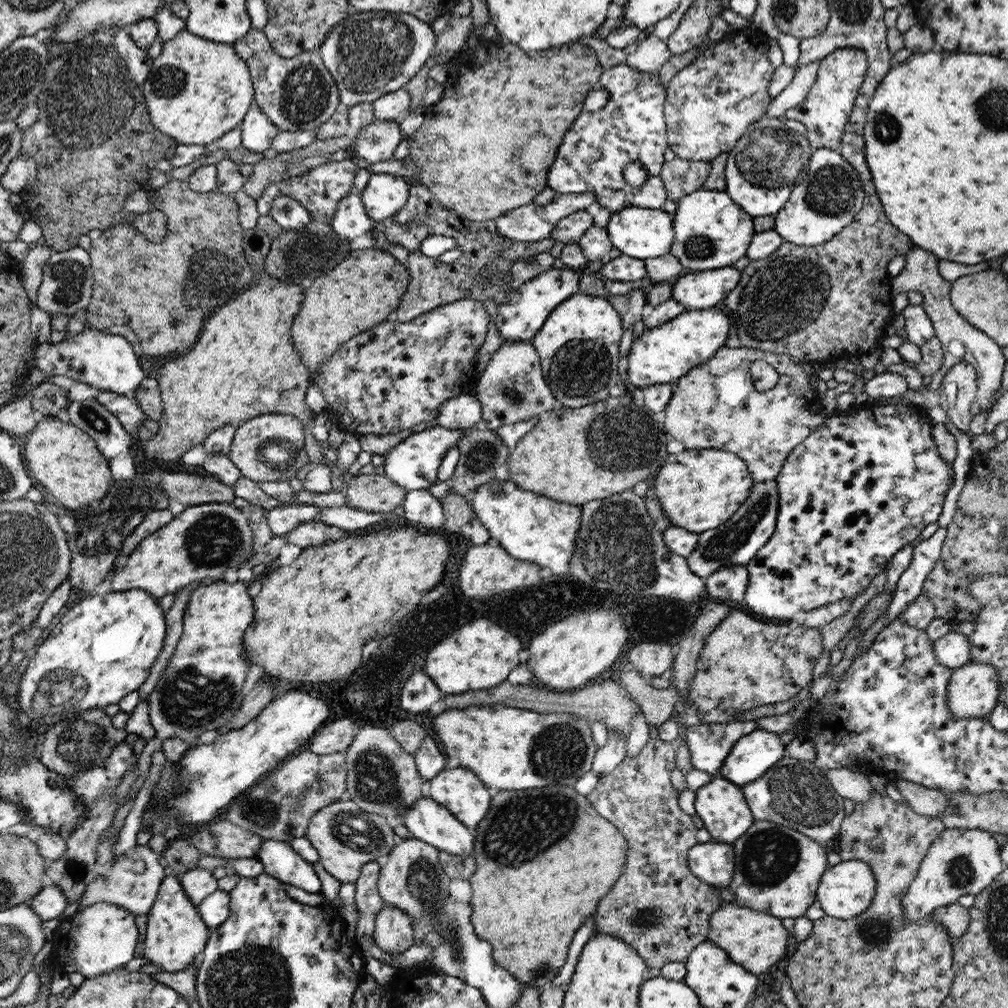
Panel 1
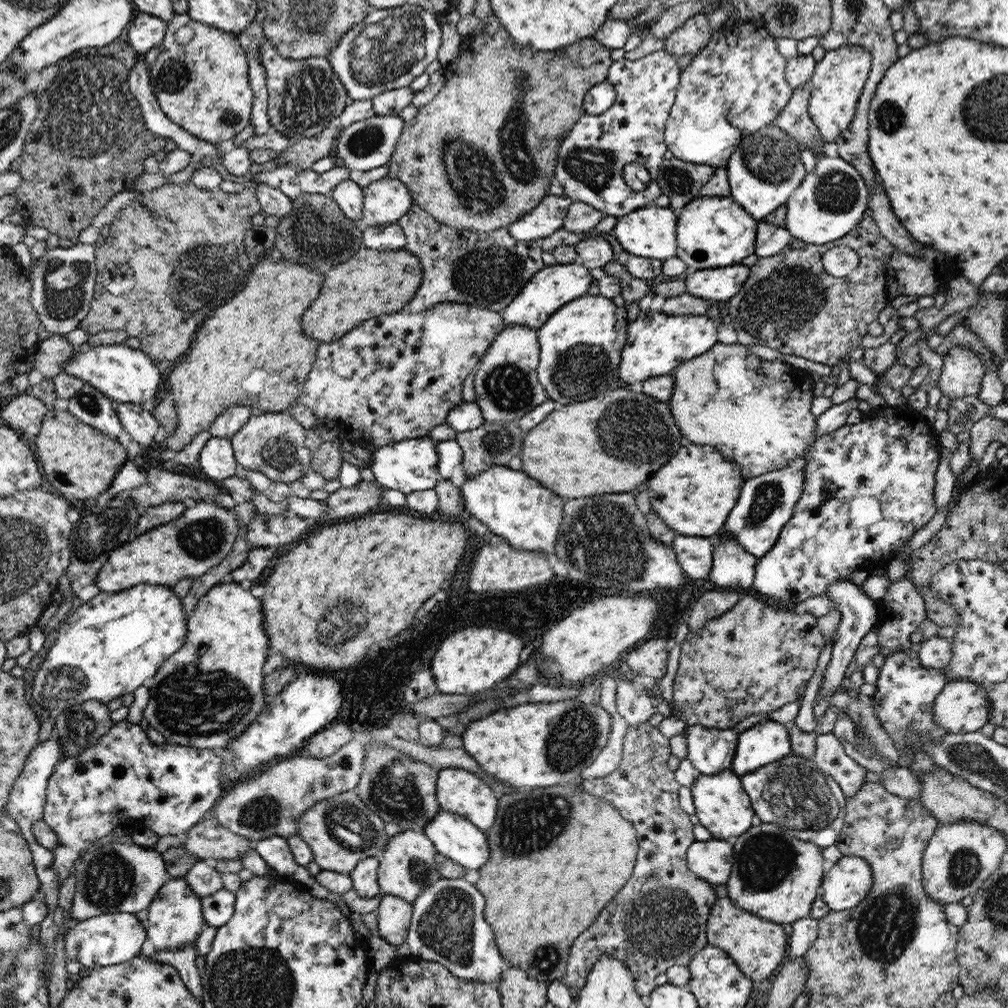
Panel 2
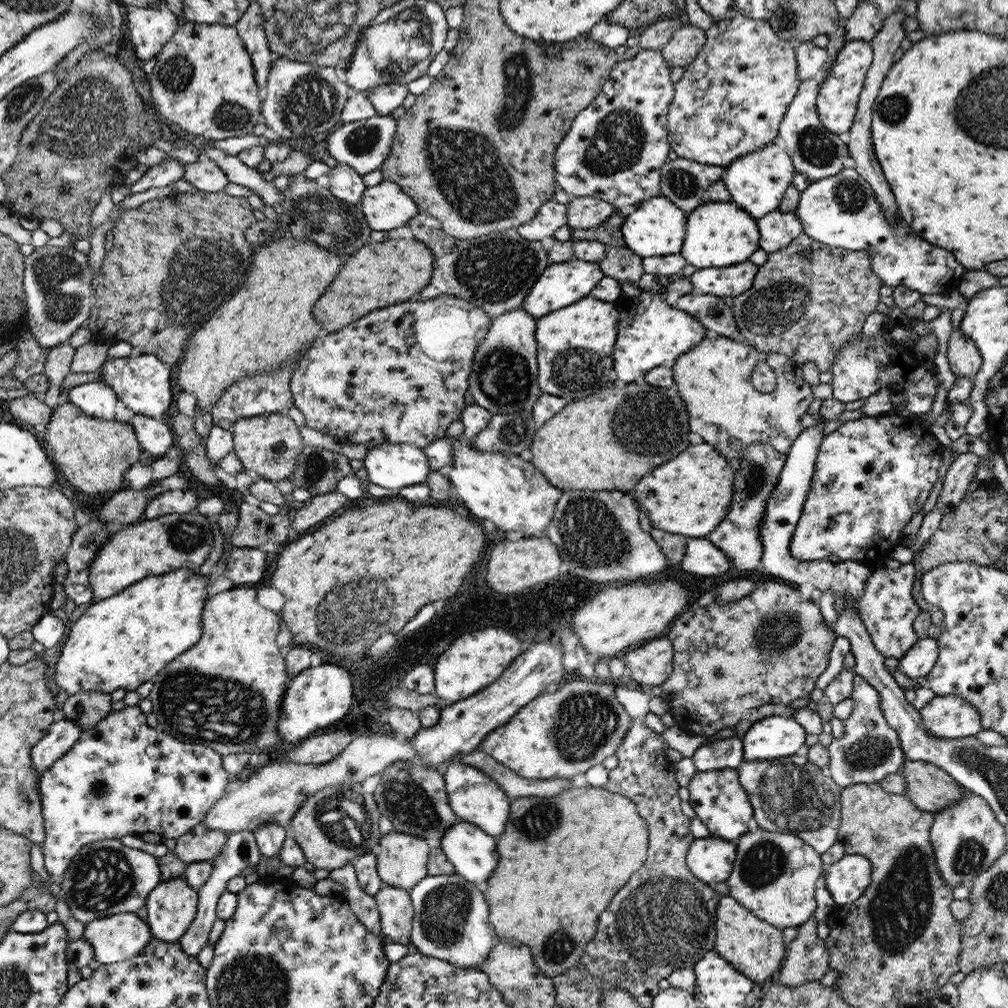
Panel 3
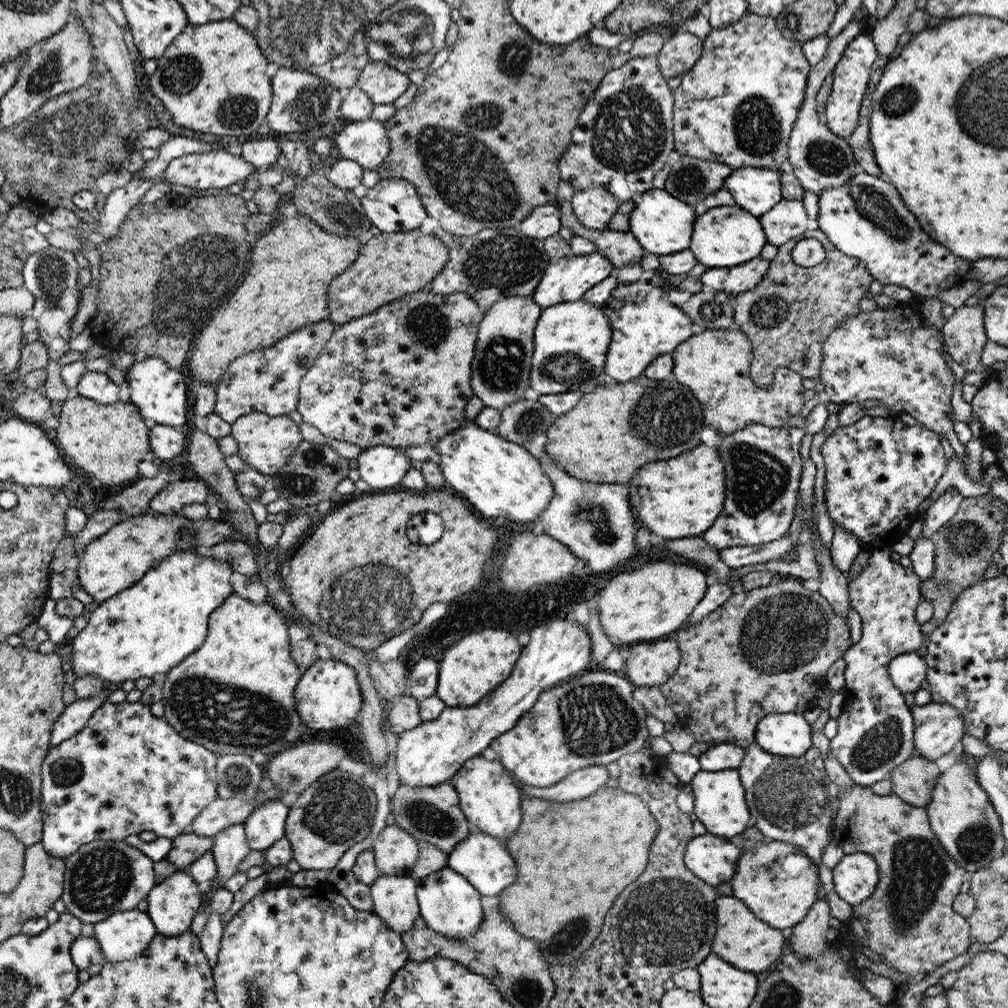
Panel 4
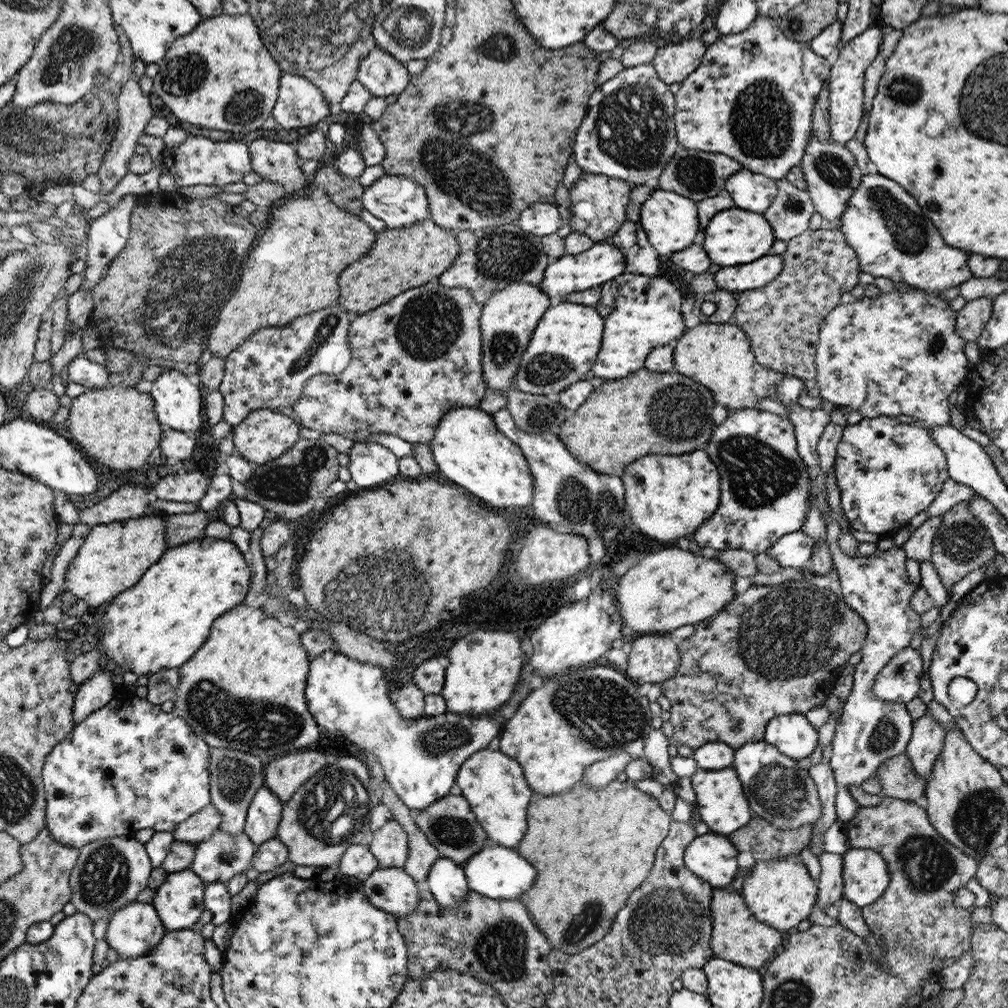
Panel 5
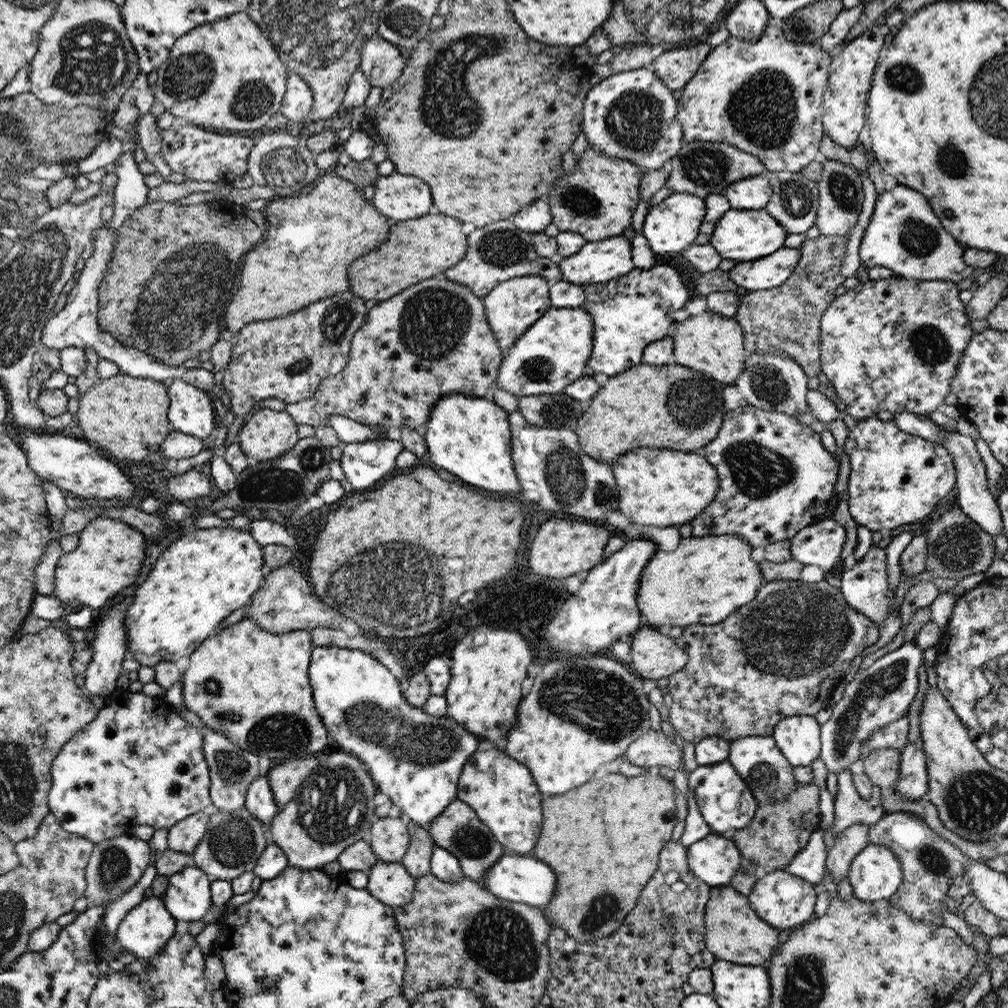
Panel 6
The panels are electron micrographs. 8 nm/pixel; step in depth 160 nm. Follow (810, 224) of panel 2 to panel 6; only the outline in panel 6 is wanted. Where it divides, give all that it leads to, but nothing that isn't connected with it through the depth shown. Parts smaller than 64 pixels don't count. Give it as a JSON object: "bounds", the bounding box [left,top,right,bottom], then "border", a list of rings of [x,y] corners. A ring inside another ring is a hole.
{"bounds":[859,183,975,283],"border":[[[897,183],[891,190],[885,190],[875,199],[869,223],[866,225],[859,246],[861,264],[870,269],[873,266],[889,268],[894,276],[915,278],[920,280],[940,280],[958,283],[964,278],[969,278],[975,267],[968,266],[963,261],[965,247],[942,226],[939,218],[933,214],[930,204],[925,196],[919,192]]]}

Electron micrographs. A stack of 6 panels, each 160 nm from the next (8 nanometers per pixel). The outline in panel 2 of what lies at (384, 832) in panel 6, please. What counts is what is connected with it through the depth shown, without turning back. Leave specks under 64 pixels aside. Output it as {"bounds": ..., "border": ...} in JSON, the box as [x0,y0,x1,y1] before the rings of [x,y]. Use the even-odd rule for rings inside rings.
{"bounds":[379,830,441,904],"border":[[[412,830],[401,831],[397,836],[390,838],[387,846],[379,856],[379,890],[384,895],[391,894],[392,896],[403,898],[404,901],[410,904],[414,903],[428,886],[432,886],[432,884],[441,879],[437,858],[441,858],[440,851],[436,850],[436,845],[426,835],[420,834],[420,832],[413,832]]]}

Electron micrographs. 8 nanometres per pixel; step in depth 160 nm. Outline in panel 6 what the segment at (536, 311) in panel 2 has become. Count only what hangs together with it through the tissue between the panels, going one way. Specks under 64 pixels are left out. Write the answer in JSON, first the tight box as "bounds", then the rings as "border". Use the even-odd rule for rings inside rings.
{"bounds":[557,234,635,286],"border":[[[623,234],[596,242],[587,242],[576,254],[557,259],[557,261],[561,280],[580,286],[608,283],[608,280],[628,274],[635,269],[631,259],[631,243]]]}

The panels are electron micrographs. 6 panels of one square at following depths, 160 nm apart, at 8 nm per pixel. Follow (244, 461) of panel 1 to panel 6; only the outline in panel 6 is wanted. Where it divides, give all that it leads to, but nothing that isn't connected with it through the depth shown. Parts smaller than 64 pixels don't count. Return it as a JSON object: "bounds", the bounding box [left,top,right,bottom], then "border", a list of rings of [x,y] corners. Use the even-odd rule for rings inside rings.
{"bounds":[237,408,299,461],"border":[[[258,408],[237,435],[247,456],[264,461],[290,450],[298,440],[299,427],[286,411]]]}

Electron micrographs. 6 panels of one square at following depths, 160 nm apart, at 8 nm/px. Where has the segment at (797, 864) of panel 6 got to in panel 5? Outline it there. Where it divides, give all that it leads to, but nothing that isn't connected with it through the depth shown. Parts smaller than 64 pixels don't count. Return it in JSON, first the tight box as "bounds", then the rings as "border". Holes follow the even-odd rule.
{"bounds":[809,758,838,834],"border":[[[823,758],[820,764],[810,767],[809,770],[809,775],[818,788],[820,806],[822,808],[821,817],[815,823],[814,833],[816,834],[824,834],[834,824],[834,821],[838,819],[835,811],[837,788],[832,774],[830,766],[824,762]]]}

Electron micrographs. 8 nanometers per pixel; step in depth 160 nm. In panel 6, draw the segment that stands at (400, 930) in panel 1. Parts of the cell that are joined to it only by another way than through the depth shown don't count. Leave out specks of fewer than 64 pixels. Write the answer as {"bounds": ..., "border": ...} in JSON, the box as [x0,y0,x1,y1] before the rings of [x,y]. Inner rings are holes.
{"bounds":[366,861,416,909],"border":[[[378,861],[367,872],[366,890],[392,909],[408,905],[416,893],[415,877],[400,862]]]}

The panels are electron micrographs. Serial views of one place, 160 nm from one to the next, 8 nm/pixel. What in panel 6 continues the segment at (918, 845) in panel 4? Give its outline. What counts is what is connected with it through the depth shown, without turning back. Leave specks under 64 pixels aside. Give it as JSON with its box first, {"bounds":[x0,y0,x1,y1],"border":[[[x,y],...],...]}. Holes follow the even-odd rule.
{"bounds":[868,811,973,924],"border":[[[903,811],[886,812],[876,824],[870,825],[868,841],[872,845],[882,845],[890,849],[900,863],[903,881],[889,899],[890,905],[904,911],[914,920],[943,924],[941,908],[947,899],[952,879],[965,876],[965,868],[973,860],[946,838],[940,838],[934,830],[930,830],[924,819]]]}

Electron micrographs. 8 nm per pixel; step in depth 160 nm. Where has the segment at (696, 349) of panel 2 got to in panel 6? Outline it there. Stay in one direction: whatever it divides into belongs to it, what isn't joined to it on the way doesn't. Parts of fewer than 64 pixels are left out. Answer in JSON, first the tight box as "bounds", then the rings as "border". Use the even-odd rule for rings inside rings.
{"bounds":[582,265,688,376],"border":[[[654,265],[648,270],[635,268],[608,283],[584,285],[586,301],[582,310],[591,314],[595,329],[596,350],[592,351],[592,372],[616,376],[642,364],[644,350],[652,343],[671,334],[674,313],[688,304],[688,290],[680,274],[670,265]]]}

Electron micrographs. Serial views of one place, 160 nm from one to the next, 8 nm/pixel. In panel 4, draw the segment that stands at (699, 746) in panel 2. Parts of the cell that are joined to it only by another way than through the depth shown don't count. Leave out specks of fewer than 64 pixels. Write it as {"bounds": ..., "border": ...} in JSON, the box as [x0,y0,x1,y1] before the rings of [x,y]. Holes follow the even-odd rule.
{"bounds":[698,743,745,771],"border":[[[732,743],[714,744],[698,757],[698,761],[704,771],[737,769],[742,763],[745,751]]]}

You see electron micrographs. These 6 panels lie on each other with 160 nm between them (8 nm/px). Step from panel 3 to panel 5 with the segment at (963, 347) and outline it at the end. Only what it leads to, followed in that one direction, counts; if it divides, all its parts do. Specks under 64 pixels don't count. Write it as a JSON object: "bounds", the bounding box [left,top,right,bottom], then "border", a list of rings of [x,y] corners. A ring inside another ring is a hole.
{"bounds":[956,297,993,343],"border":[[[982,297],[968,302],[962,310],[957,312],[956,333],[966,343],[977,342],[979,336],[984,332],[992,316],[993,304],[992,299]]]}

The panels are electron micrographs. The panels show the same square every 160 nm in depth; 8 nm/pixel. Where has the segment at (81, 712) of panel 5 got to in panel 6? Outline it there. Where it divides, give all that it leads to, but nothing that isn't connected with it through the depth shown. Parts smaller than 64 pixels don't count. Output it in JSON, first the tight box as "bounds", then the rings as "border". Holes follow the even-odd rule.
{"bounds":[83,595,134,699],"border":[[[133,595],[126,597],[126,599],[110,609],[108,615],[98,625],[95,634],[96,638],[87,644],[94,650],[91,664],[83,672],[85,674],[85,689],[88,690],[88,694],[91,694],[91,696],[103,696],[107,699],[118,688],[116,686],[116,680],[121,675],[122,661],[124,660],[124,654],[126,654],[129,639],[129,636],[127,636],[127,626],[125,626],[125,618],[127,616],[127,608],[130,606],[134,597]]]}

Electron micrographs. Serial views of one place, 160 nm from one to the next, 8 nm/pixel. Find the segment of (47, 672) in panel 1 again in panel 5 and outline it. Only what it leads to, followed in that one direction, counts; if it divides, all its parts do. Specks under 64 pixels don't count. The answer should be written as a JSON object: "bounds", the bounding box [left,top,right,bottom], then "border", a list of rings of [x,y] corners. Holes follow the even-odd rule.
{"bounds":[97,536,251,676],"border":[[[204,536],[203,538],[190,540],[184,544],[172,547],[166,554],[163,554],[163,556],[159,558],[159,562],[156,562],[156,565],[148,568],[147,573],[143,574],[143,580],[140,581],[138,585],[134,585],[130,589],[124,590],[118,597],[114,597],[112,602],[106,607],[105,614],[97,624],[97,638],[99,640],[98,651],[101,654],[105,654],[105,650],[107,651],[107,658],[110,658],[109,662],[112,667],[118,666],[118,668],[122,668],[124,673],[134,672],[134,674],[137,674],[138,676],[142,674],[144,676],[149,676],[151,674],[156,674],[156,672],[160,670],[179,668],[185,662],[190,661],[191,658],[199,652],[199,649],[206,644],[206,638],[209,637],[208,634],[210,634],[210,628],[212,628],[212,621],[216,620],[218,616],[222,616],[222,614],[230,612],[236,605],[243,602],[247,596],[250,580],[251,569],[248,567],[245,555],[239,550],[239,547],[236,546],[234,542]]]}

